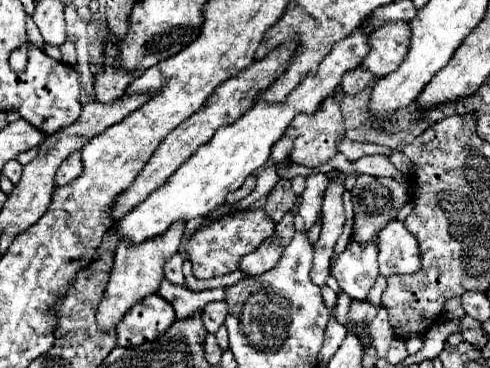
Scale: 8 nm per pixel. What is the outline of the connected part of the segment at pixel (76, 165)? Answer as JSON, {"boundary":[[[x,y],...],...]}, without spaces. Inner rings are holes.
{"boundary":[[[72,152],[58,168],[56,172],[56,186],[64,186],[70,184],[72,180],[76,180],[82,174],[82,158],[80,152]]]}

